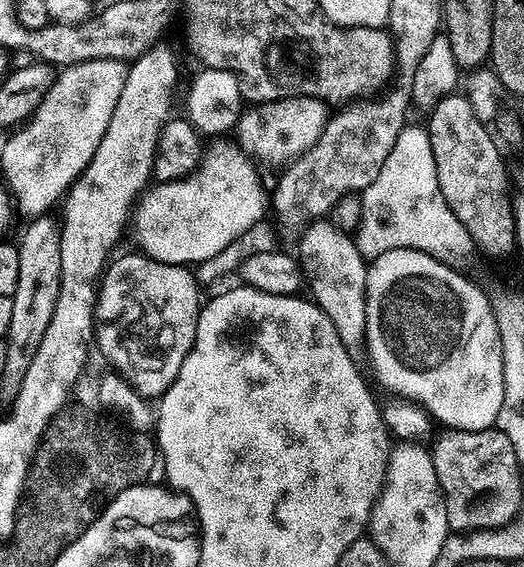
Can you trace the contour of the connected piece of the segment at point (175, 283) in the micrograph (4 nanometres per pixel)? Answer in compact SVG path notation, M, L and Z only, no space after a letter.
M142 252L134 253L116 257L101 275L93 342L115 365L114 371L142 398L155 400L171 386L191 350L201 309L201 286L187 266L165 264Z

